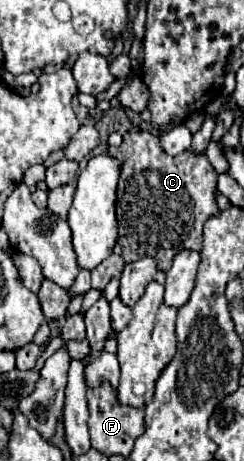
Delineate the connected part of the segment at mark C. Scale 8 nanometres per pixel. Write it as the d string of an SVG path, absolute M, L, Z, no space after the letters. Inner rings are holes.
M132 129L124 135L124 141L120 147L108 147L106 155L122 161L120 167L120 181L118 181L118 201L116 201L116 219L120 227L120 245L122 245L122 259L126 263L136 261L138 257L154 257L160 271L168 271L172 265L172 259L182 249L202 251L202 225L206 217L218 215L216 205L216 177L218 173L210 165L208 157L204 153L184 151L176 157L170 157L164 153L164 149L158 143L158 135L146 129Z

